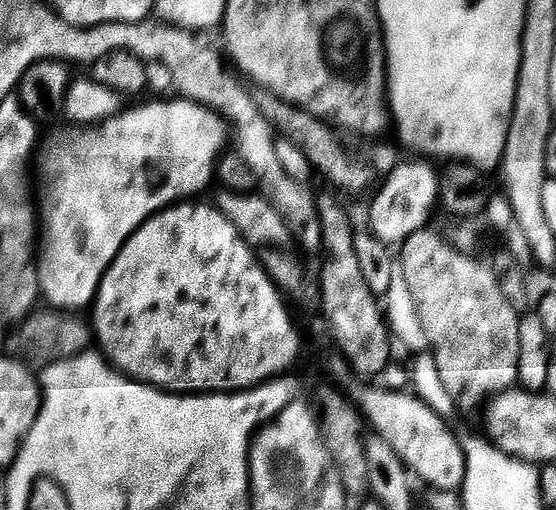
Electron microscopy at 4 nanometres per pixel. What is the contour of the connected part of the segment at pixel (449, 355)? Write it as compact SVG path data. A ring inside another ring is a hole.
M433 229L411 233L399 247L399 271L411 289L446 393L461 407L480 408L493 396L510 390L519 379L521 319L504 297L492 266L454 247Z

